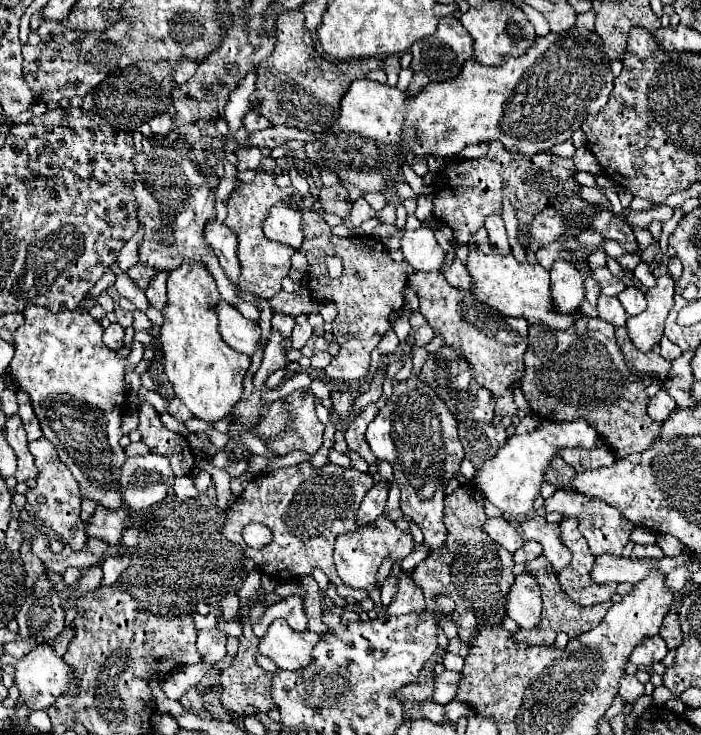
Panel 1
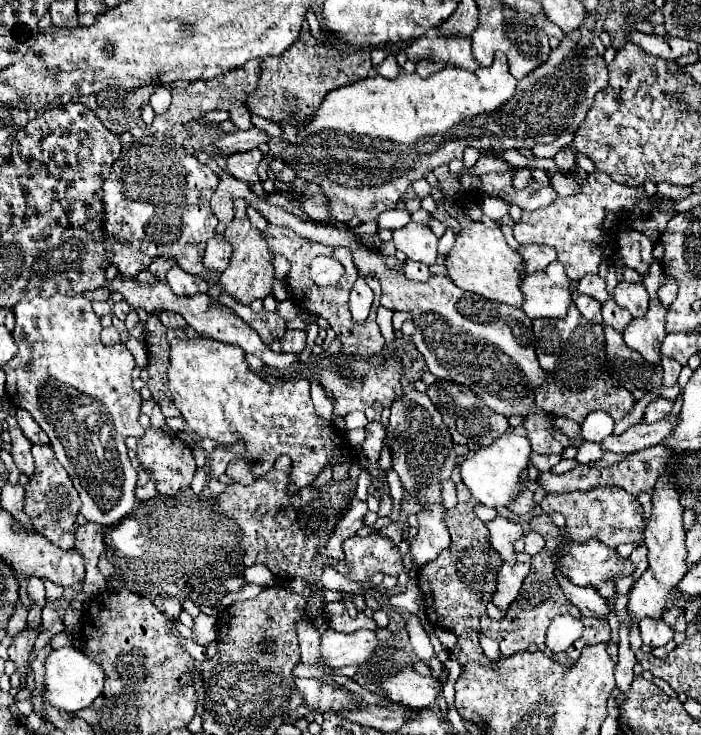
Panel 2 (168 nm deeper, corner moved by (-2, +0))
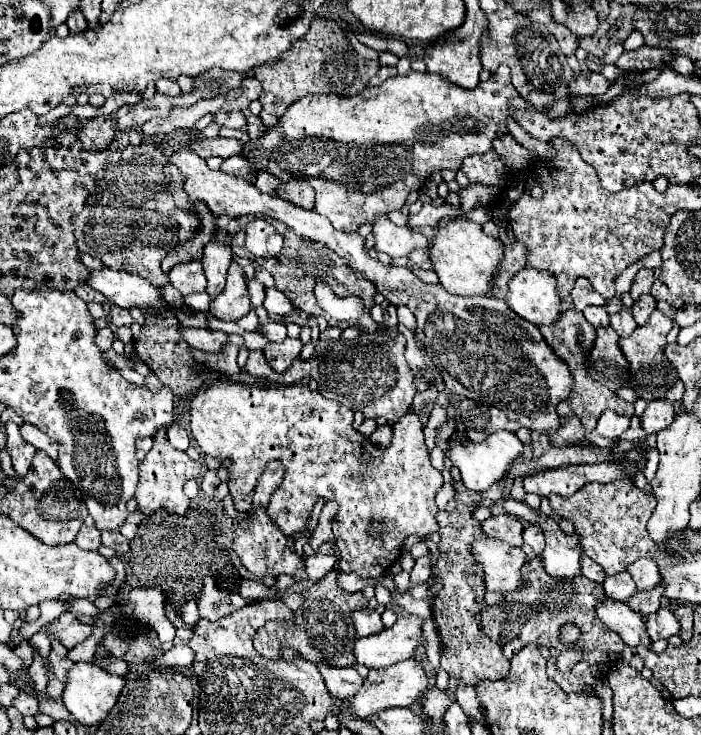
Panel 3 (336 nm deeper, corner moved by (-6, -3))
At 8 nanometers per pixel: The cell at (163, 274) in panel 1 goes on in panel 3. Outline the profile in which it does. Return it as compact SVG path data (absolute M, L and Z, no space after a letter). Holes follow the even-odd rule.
M182 327L180 335L186 339L188 345L198 347L202 351L218 351L226 345L226 333L224 331L208 331L208 329L194 329L194 327Z

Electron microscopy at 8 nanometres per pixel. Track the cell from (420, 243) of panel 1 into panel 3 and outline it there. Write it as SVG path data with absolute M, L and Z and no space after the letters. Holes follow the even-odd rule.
M386 215L374 219L372 231L376 237L376 251L384 251L390 257L408 257L414 249L428 245L428 239L422 233L398 227L388 221Z

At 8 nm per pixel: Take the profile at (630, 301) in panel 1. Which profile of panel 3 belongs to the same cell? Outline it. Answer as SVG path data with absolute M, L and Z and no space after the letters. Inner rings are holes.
M642 295L634 305L632 305L632 315L634 315L634 319L636 319L636 323L638 325L646 325L646 321L648 321L648 317L650 317L650 313L656 309L656 301L654 301L654 297L652 295Z

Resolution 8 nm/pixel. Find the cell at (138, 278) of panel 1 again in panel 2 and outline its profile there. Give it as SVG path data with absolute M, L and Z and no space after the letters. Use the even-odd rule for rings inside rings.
M162 257L154 259L152 264L149 266L148 270L155 275L158 280L165 281L166 280L166 274L172 266L174 266L176 262L172 259L165 259Z

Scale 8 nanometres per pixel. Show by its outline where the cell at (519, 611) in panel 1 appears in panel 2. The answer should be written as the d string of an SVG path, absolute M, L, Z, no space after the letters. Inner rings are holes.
M502 562L500 570L498 570L498 578L496 578L496 592L492 594L492 602L506 610L518 596L520 592L520 586L524 582L524 578L528 576L530 572L530 564L522 564L522 562L516 562L516 564L508 564L508 562Z

